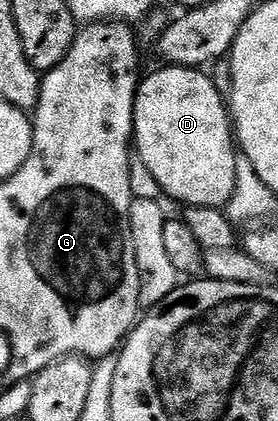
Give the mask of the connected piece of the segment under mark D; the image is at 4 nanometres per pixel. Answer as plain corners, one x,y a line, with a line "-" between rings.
163,65
160,71
144,78
135,95
135,134
133,147
137,159
147,166
155,183
171,199
187,207
226,208
234,195
237,169
237,143
233,138
233,120
229,107
214,88
210,74
193,67
172,67

